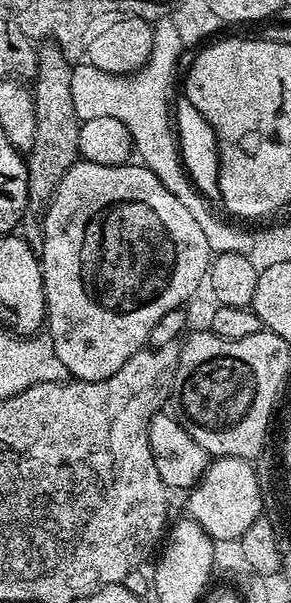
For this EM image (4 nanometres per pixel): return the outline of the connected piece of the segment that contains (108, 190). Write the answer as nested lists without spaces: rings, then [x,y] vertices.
[[[79,159],[60,178],[60,186],[56,186],[56,194],[51,198],[50,204],[46,208],[46,217],[42,220],[42,246],[40,249],[40,259],[42,262],[42,281],[44,282],[44,294],[46,295],[46,315],[48,317],[48,335],[54,344],[56,358],[68,366],[71,377],[76,380],[103,380],[112,378],[116,370],[120,370],[125,364],[129,364],[131,358],[137,352],[141,352],[147,347],[152,326],[160,322],[163,314],[168,314],[168,310],[176,310],[183,307],[186,299],[197,290],[203,287],[207,279],[212,253],[208,246],[208,241],[204,238],[200,225],[192,218],[187,207],[176,198],[175,194],[163,185],[152,170],[143,167],[138,162],[127,162],[120,166],[100,166],[96,162],[88,162]]]

